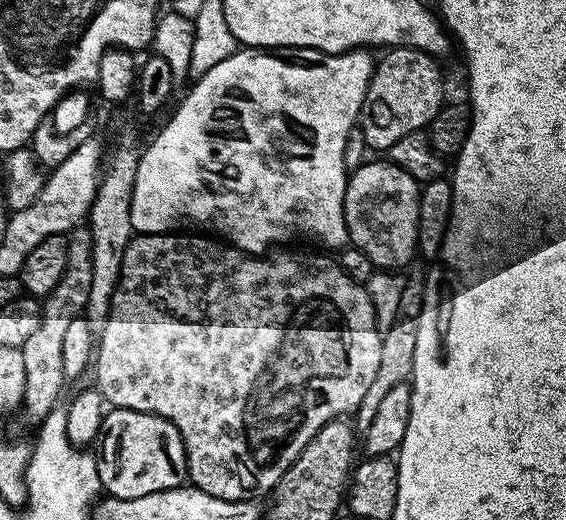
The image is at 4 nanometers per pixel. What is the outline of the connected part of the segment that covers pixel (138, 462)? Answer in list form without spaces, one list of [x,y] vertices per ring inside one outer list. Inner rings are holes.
[[[109,408],[103,414],[94,456],[101,490],[118,499],[142,499],[154,491],[181,488],[188,475],[182,435],[174,423],[153,413]]]

